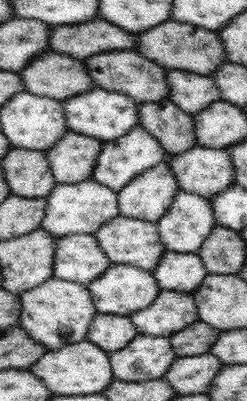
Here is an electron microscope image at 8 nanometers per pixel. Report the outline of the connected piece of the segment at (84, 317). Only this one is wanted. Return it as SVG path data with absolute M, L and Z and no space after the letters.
M54 277L23 292L20 298L19 325L32 340L48 349L59 349L84 340L91 318L97 313L86 284Z

